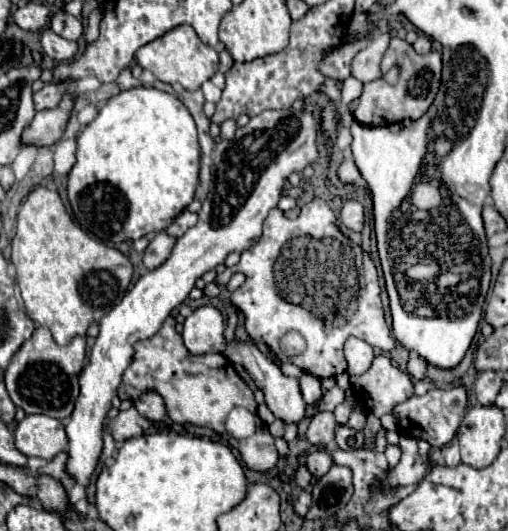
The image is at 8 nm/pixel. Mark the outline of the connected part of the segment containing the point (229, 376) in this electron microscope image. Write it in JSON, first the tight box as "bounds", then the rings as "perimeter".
{"bounds":[118,317,256,439],"perimeter":[[[168,317],[160,331],[146,341],[136,343],[136,355],[128,369],[122,375],[122,385],[118,387],[120,399],[138,399],[142,393],[154,389],[164,397],[166,415],[174,423],[192,423],[200,427],[208,427],[230,439],[226,433],[226,417],[232,407],[246,407],[250,413],[256,415],[256,401],[252,389],[238,377],[232,363],[220,353],[206,353],[206,355],[192,355],[186,351],[182,335],[176,333],[174,317]]]}

